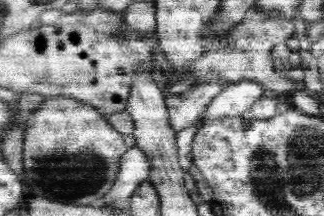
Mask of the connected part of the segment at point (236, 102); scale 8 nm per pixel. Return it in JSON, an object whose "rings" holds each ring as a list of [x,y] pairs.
{"rings":[[[252,80],[230,83],[209,103],[200,126],[215,117],[243,116],[255,101],[263,98],[265,90],[267,90],[265,86]]]}

